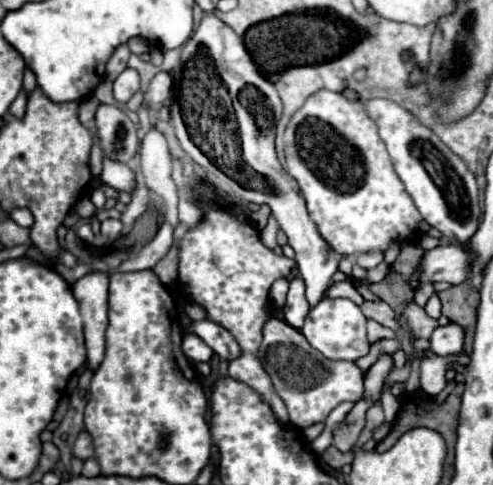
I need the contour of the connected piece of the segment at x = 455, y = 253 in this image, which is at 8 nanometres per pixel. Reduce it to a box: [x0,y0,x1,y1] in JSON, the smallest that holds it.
[416,243,472,287]

